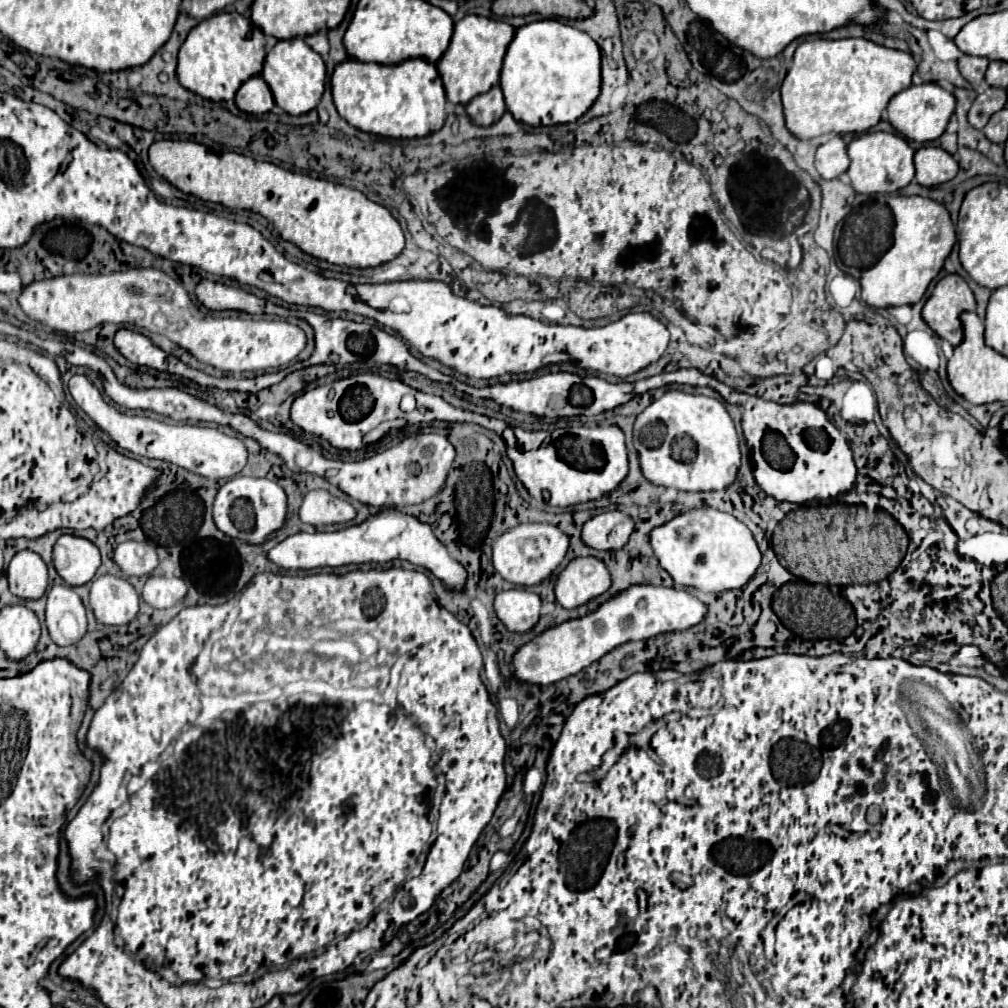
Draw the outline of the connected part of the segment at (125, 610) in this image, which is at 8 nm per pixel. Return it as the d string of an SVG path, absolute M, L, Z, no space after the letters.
M110 573L94 577L90 587L90 607L100 623L126 625L138 613L140 597L122 577Z

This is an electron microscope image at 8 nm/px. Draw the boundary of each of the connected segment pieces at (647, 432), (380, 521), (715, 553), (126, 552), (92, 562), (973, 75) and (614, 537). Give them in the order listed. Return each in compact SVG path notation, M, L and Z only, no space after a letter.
M680 389L666 391L636 417L632 443L638 451L644 477L654 485L676 487L682 491L718 491L736 481L736 471L740 467L740 441L724 403L714 397L690 395Z
M394 507L382 509L380 513L368 517L360 525L350 525L338 531L318 531L318 533L296 533L286 537L274 549L266 551L266 557L282 569L316 569L316 567L340 567L350 563L386 563L392 559L406 559L432 571L450 589L460 591L466 583L464 567L452 559L446 547L434 537L428 523L422 523L414 515L400 513Z
M702 505L684 511L650 531L650 547L674 583L700 591L740 589L760 567L760 549L750 529L734 515Z
M124 541L114 551L114 561L124 575L150 575L158 565L156 549L148 541Z
M60 535L54 545L54 567L68 585L84 585L100 567L100 551L84 537Z
M962 55L958 59L958 69L962 73L962 77L972 85L978 87L984 81L986 69L988 69L988 59L984 57L970 57L970 55Z
M604 511L582 525L582 541L598 551L610 551L626 545L632 531L634 521L626 513Z

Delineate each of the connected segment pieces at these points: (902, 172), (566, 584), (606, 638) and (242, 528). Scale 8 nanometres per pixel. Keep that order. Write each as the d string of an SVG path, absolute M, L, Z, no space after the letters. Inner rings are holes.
M864 133L848 145L848 155L852 161L848 175L858 193L894 193L914 179L914 149L898 133Z
M576 557L558 575L554 593L556 601L574 609L602 595L610 587L610 573L598 557Z
M648 583L632 585L604 601L596 611L560 625L552 625L532 641L524 643L512 657L514 677L530 685L550 685L564 677L576 675L622 643L650 639L666 631L684 631L700 623L704 615L704 603L682 589L656 587Z
M232 477L220 487L216 495L214 523L228 537L248 543L264 543L270 533L278 531L284 525L286 507L286 493L278 483L258 477Z

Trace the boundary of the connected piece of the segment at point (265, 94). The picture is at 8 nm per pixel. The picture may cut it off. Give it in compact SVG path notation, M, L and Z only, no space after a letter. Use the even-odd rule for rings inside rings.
M256 75L238 89L236 107L250 115L264 115L274 107L274 97L262 77Z

